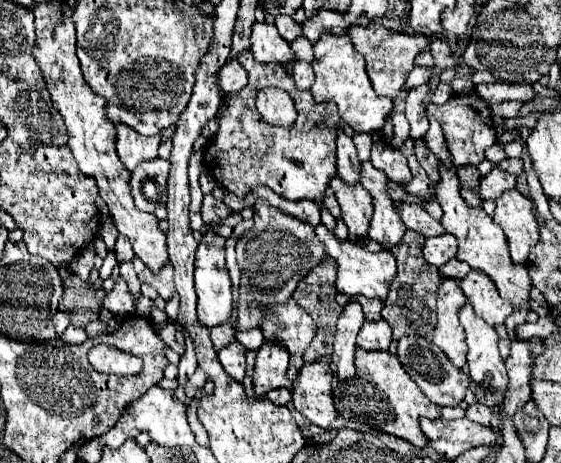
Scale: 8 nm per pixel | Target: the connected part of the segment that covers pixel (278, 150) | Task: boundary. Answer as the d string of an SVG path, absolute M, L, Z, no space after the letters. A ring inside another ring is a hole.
M250 49L240 53L236 61L248 71L248 85L238 95L224 95L222 99L222 111L216 115L218 133L214 135L212 149L208 143L204 153L208 175L240 199L256 185L268 185L274 193L290 201L320 201L330 177L336 175L336 127L340 123L336 105L316 103L310 90L296 89L284 65L262 65L250 57ZM270 85L280 85L296 103L298 121L290 129L278 129L264 123L256 111L256 91Z

